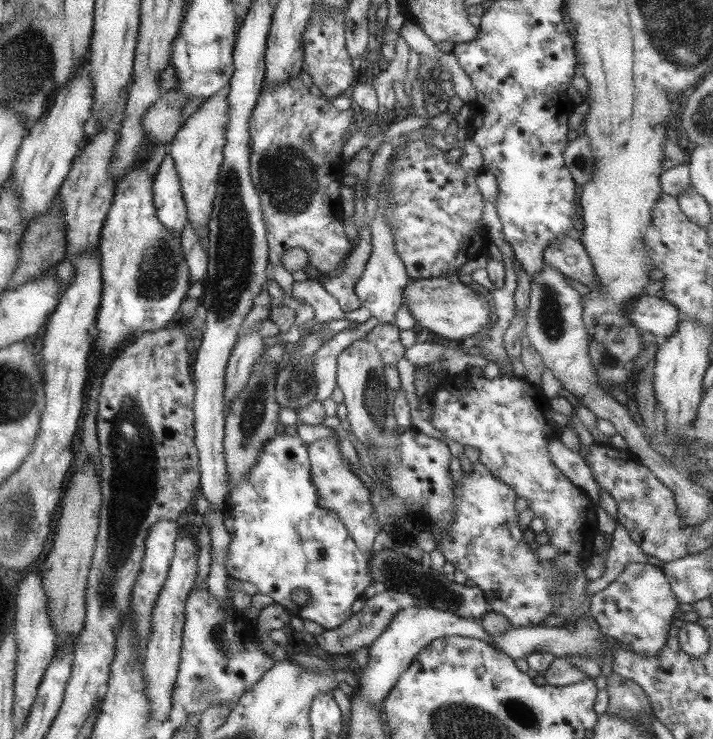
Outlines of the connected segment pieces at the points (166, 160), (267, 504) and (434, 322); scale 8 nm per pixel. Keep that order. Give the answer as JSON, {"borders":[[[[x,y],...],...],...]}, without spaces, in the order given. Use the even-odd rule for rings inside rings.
{"borders":[[[[169,154],[163,156],[159,168],[152,176],[153,184],[151,192],[153,194],[152,204],[157,220],[169,230],[180,234],[185,226],[186,212],[181,196],[179,176],[175,170],[175,164]]],[[[280,429],[272,440],[265,442],[257,456],[258,462],[248,471],[247,479],[228,490],[222,513],[223,525],[231,536],[231,543],[225,551],[223,565],[229,578],[237,580],[239,584],[253,584],[259,594],[270,596],[273,603],[282,606],[290,617],[311,620],[323,627],[323,630],[331,630],[352,615],[351,604],[362,598],[363,590],[369,586],[368,562],[366,554],[356,548],[337,515],[319,506],[316,488],[311,481],[307,448],[293,431]],[[303,540],[321,544],[321,559],[315,562],[307,560],[301,548]],[[297,588],[304,588],[308,592],[304,606],[297,606],[291,600],[291,593]]],[[[455,272],[445,277],[410,281],[403,289],[402,304],[407,306],[419,328],[452,342],[472,336],[485,328],[489,320],[488,302],[481,294],[461,283]]]]}

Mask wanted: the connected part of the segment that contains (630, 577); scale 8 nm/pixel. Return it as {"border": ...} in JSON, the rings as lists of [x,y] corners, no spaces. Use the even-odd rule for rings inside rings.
{"border":[[[650,561],[627,564],[619,578],[615,578],[605,590],[592,594],[589,604],[589,615],[599,625],[599,632],[610,642],[623,642],[639,656],[655,656],[667,638],[679,601],[660,566]]]}

